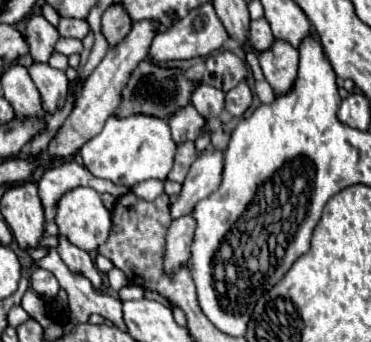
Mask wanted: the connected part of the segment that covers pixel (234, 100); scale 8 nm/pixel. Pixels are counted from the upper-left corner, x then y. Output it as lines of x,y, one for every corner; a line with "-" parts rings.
241,81
237,87
225,93
225,111
229,115
241,117
249,109
249,105
251,105
251,89
245,81

